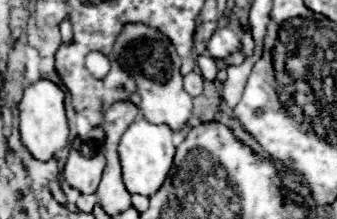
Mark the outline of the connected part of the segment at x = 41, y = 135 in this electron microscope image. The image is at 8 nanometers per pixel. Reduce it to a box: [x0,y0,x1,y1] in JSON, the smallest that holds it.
[18,80,68,162]

